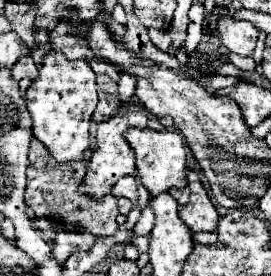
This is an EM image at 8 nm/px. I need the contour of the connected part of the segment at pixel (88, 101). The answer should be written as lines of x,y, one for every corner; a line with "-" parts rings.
51,50
43,58
37,80
27,90
27,110
31,114
33,136
49,150
57,162
81,160
89,148
89,126
97,106
95,72
85,60
67,60
61,52

